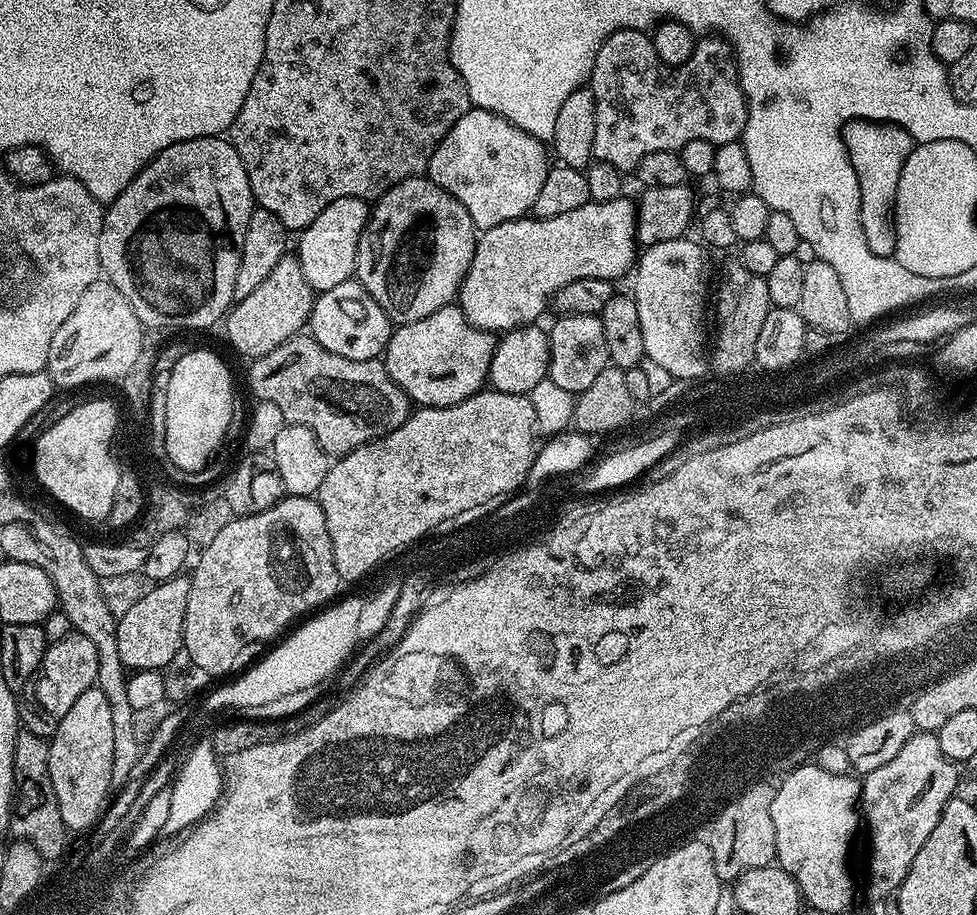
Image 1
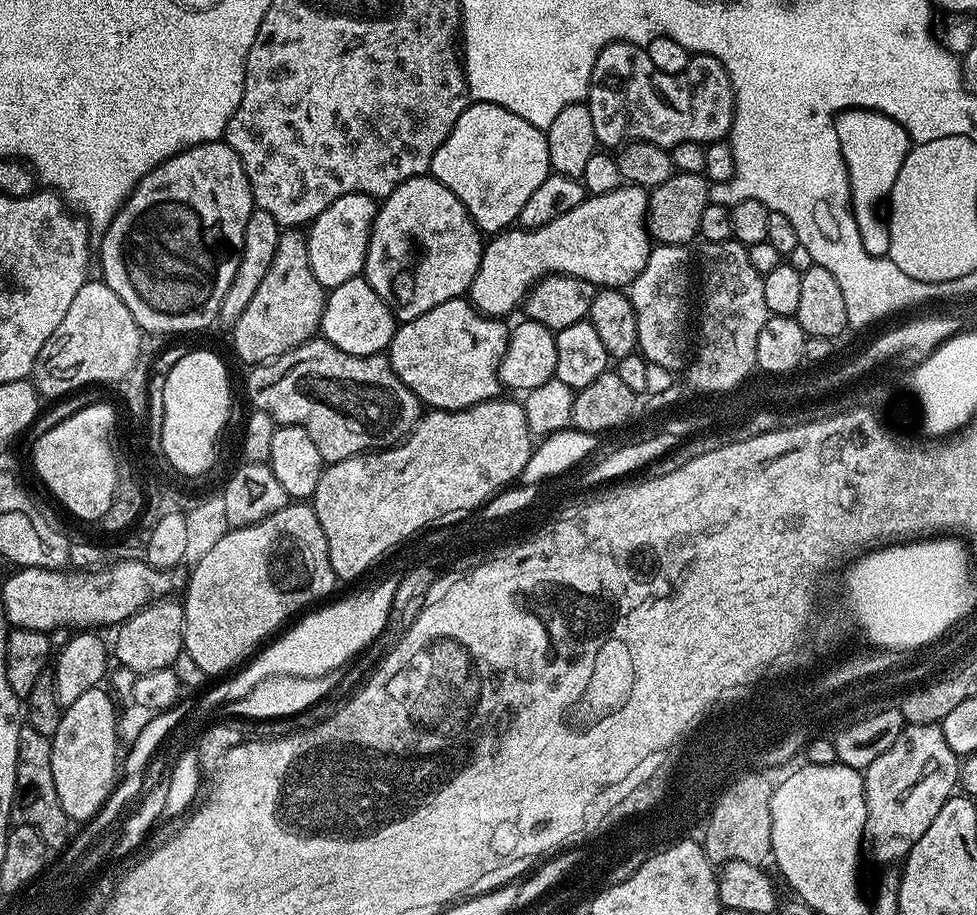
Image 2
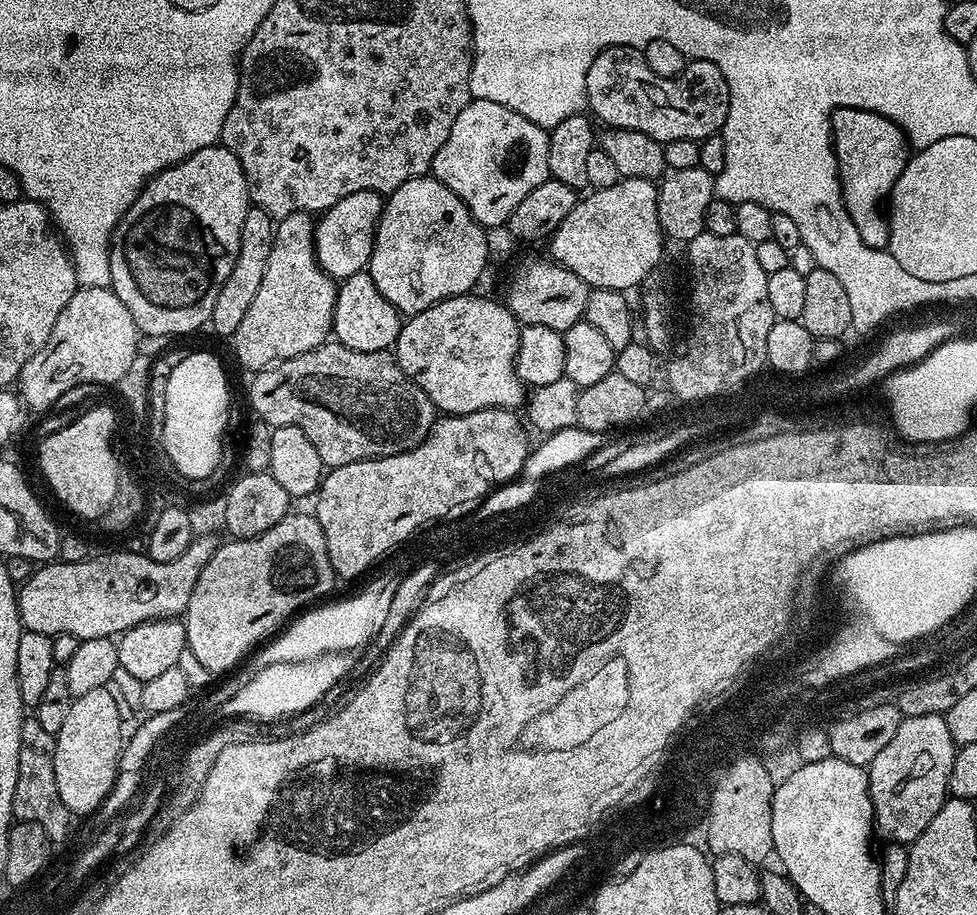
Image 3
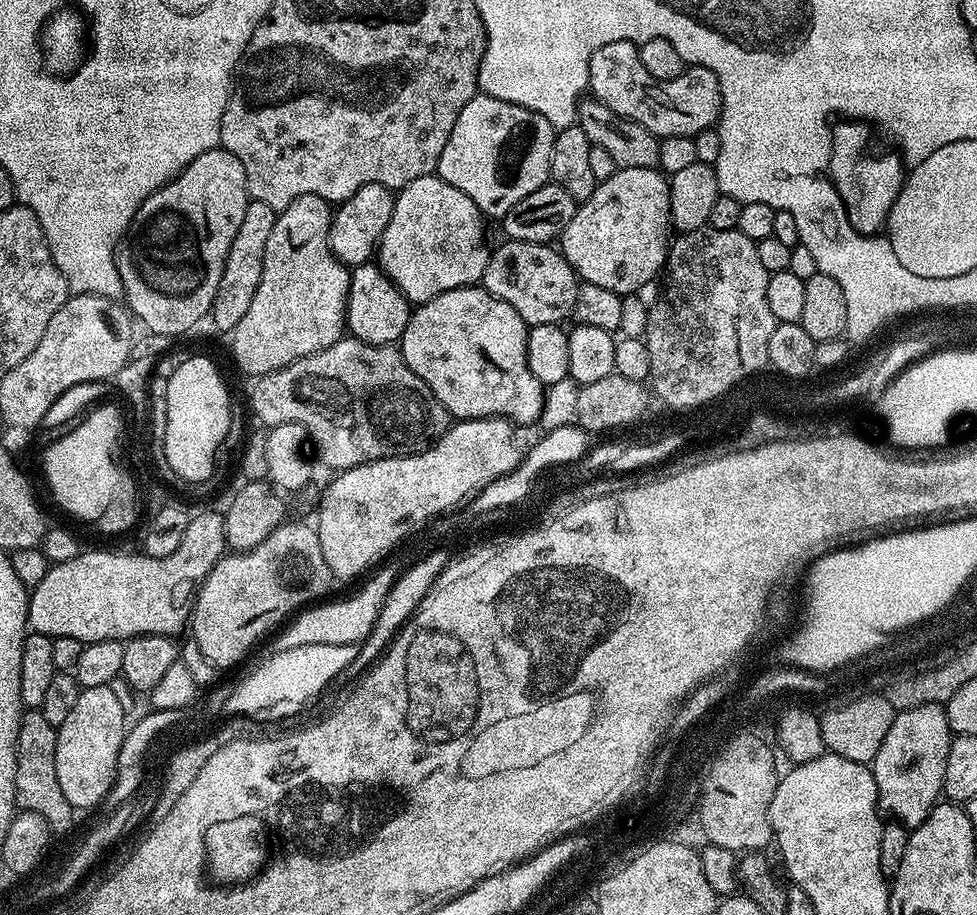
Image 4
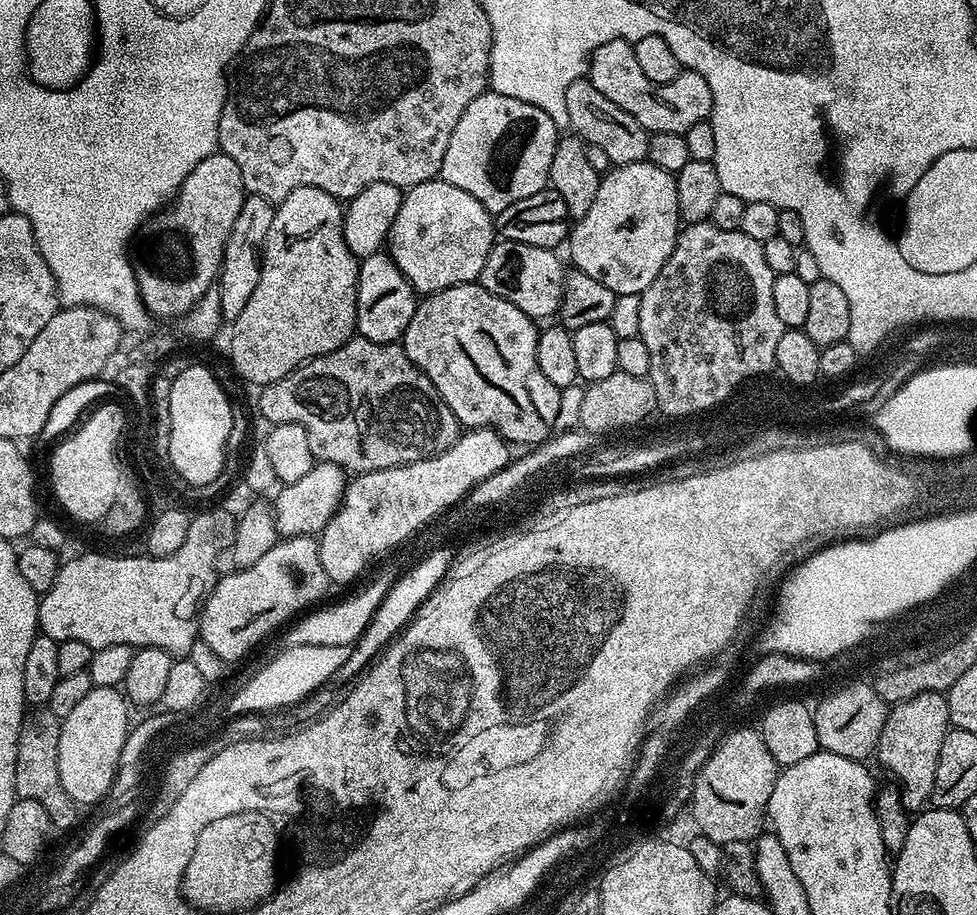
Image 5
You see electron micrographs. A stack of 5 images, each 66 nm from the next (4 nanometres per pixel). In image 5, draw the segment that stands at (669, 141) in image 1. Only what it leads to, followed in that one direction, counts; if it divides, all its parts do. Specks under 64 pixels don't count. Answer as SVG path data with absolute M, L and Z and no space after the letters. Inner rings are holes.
M617 38L614 42L602 42L598 50L592 52L588 61L587 79L598 86L598 91L606 94L614 106L622 106L626 114L634 117L648 133L682 132L690 130L694 122L708 120L712 114L712 95L710 82L702 78L702 74L691 70L682 70L674 82L659 84L650 82L646 74L638 66L638 58L634 58L633 41Z

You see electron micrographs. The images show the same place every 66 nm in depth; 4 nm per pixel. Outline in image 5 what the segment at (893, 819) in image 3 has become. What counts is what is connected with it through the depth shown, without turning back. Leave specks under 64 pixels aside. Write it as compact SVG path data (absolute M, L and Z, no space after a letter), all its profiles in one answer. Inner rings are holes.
M923 692L889 707L886 726L882 726L874 756L893 776L889 777L898 785L905 808L916 810L929 803L934 774L938 774L938 754L949 729L948 698L945 693Z

